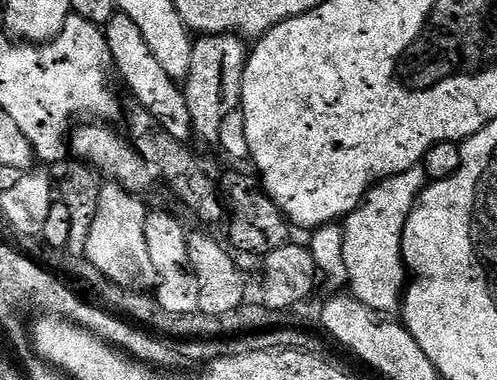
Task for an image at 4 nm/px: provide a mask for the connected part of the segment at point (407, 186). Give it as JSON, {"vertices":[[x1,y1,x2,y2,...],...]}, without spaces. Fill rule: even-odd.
{"vertices":[[423,165,410,168,398,176,383,178,368,191,362,205,349,214,343,223,344,259,350,293,353,298,362,300,362,304,383,314,391,315,401,309,406,293,402,236,406,220,429,182,430,179,424,174]]}

